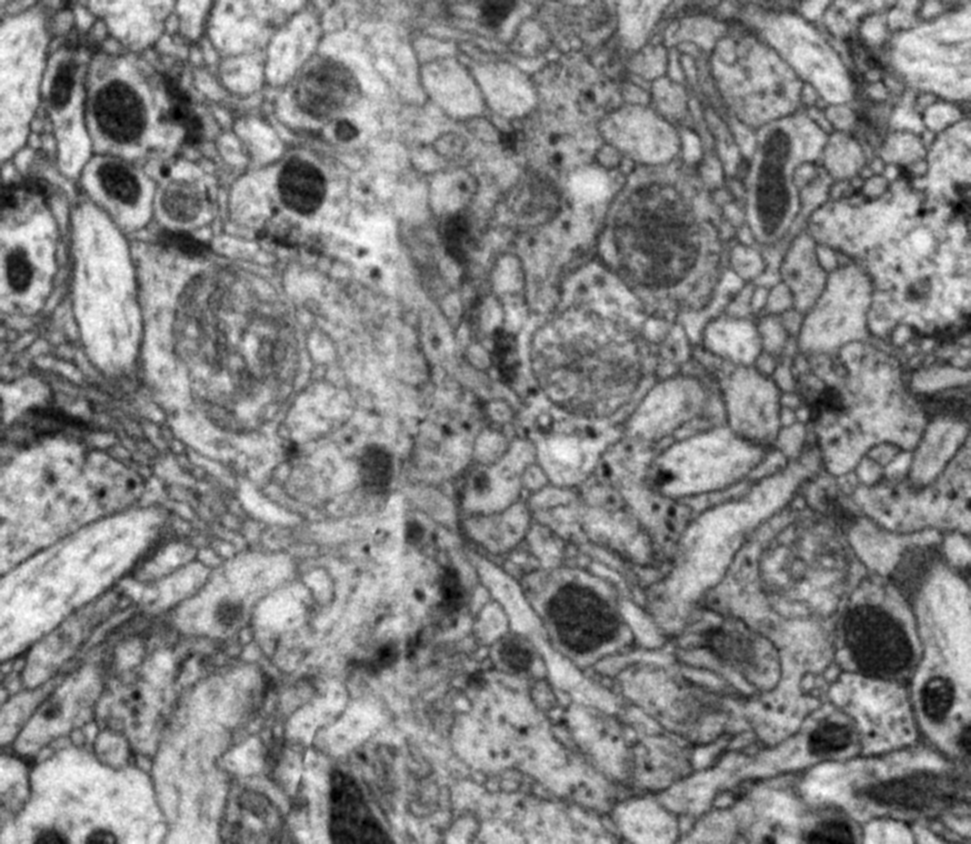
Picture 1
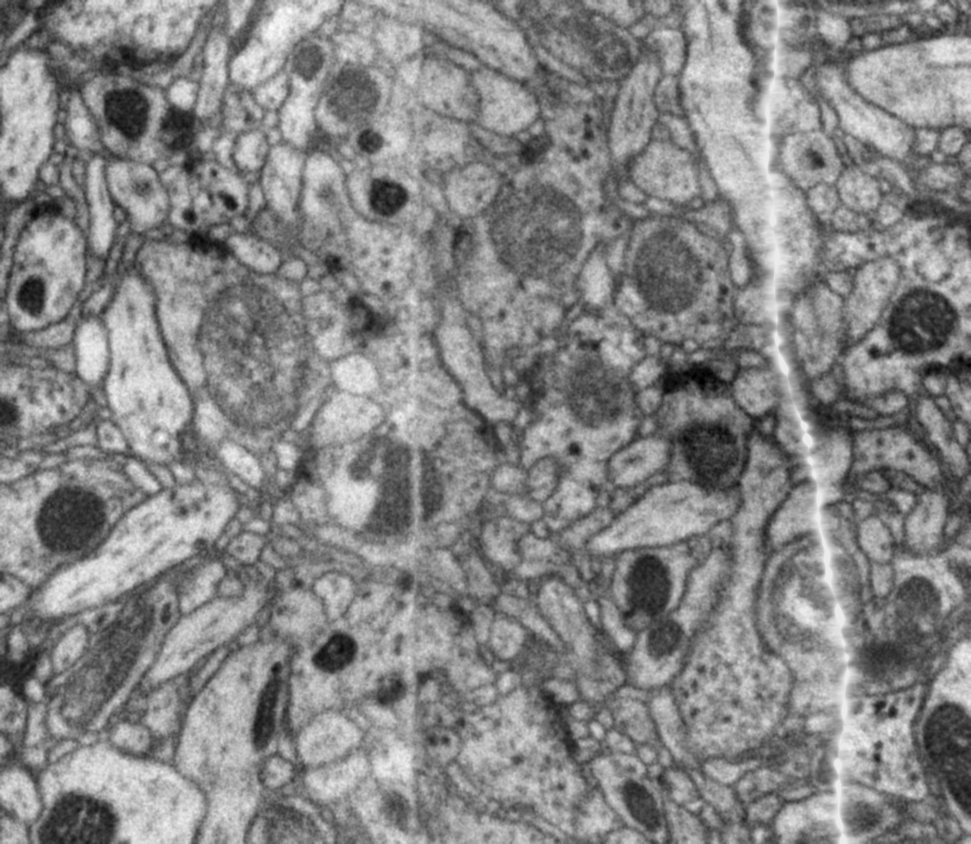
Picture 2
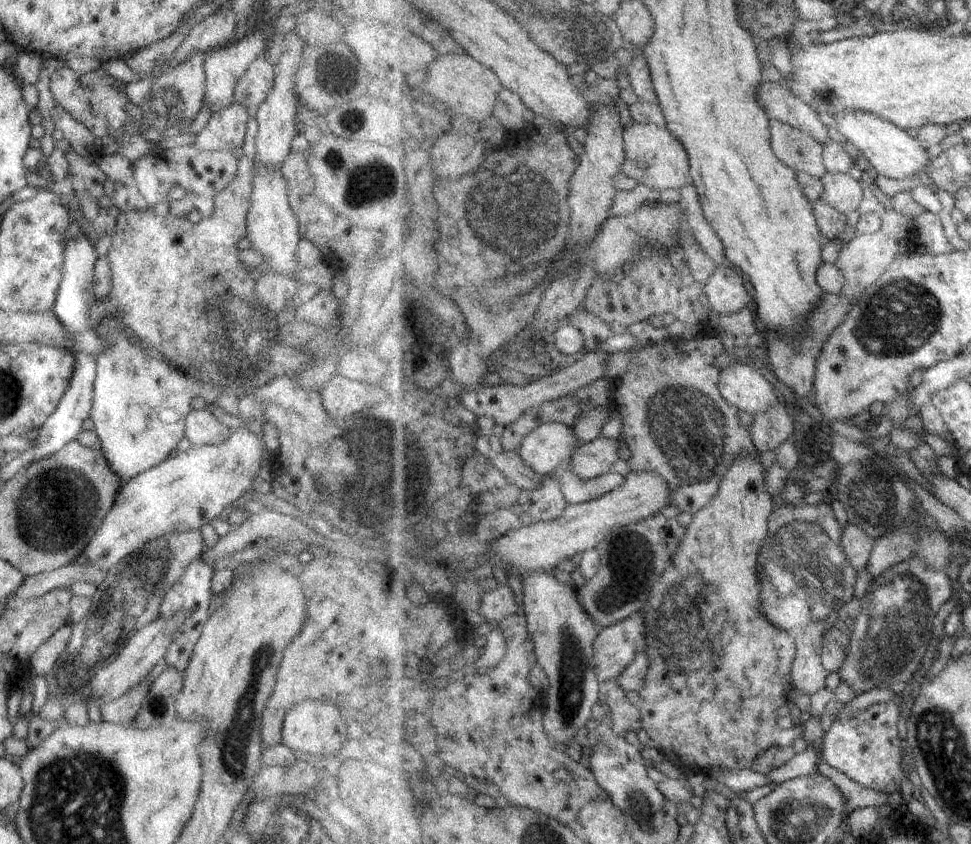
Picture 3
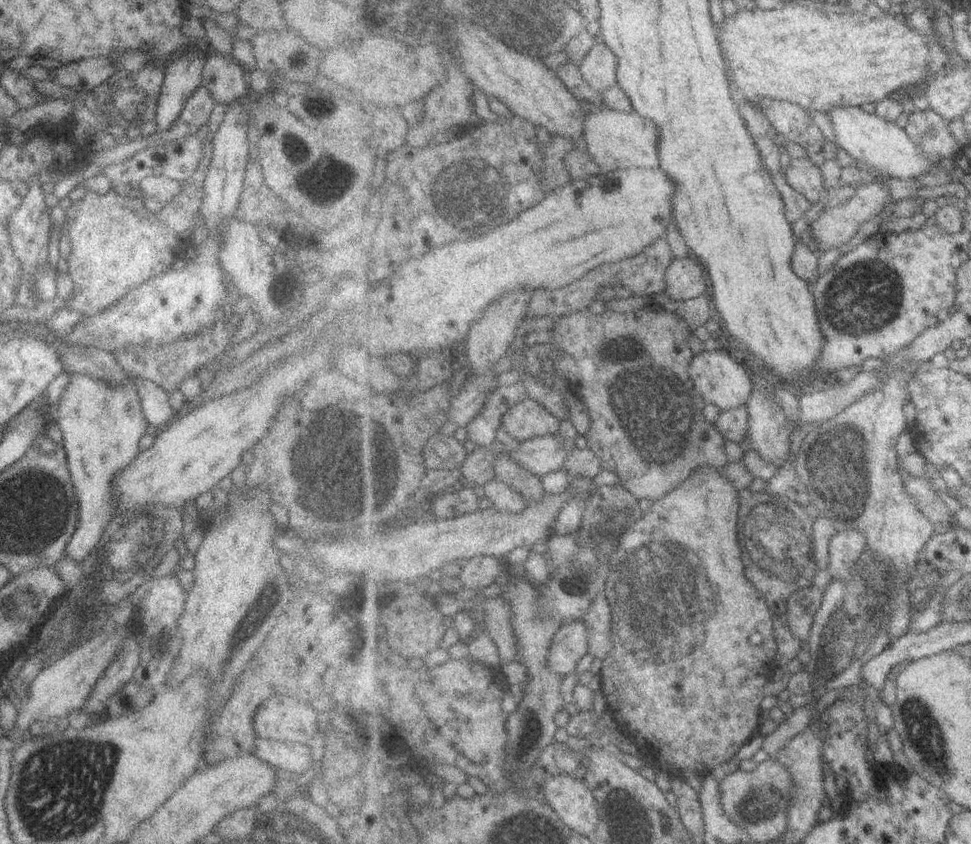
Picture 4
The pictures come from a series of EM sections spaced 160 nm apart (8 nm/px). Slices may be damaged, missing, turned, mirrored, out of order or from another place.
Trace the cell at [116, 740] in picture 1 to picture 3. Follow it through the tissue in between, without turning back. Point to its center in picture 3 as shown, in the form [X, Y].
[124, 711]

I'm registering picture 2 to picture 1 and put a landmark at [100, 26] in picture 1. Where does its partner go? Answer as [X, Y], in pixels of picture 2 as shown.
[124, 34]

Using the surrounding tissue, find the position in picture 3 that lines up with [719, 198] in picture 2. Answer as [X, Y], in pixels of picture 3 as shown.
[700, 175]

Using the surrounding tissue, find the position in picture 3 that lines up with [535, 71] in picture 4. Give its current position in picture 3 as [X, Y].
[577, 91]

